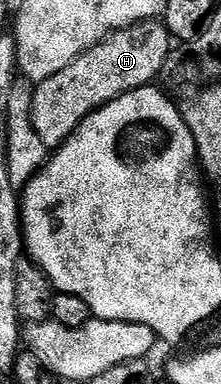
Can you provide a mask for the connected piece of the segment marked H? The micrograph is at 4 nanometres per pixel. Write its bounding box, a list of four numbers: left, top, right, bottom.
[32,19,173,150]

